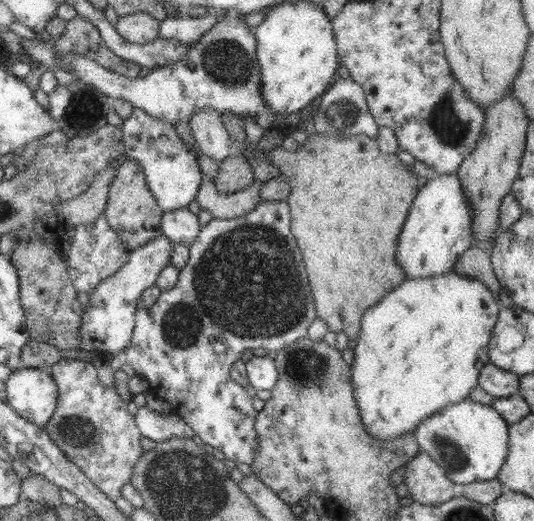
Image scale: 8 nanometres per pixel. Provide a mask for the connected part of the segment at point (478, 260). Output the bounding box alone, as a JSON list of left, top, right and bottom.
[452,246,501,299]

